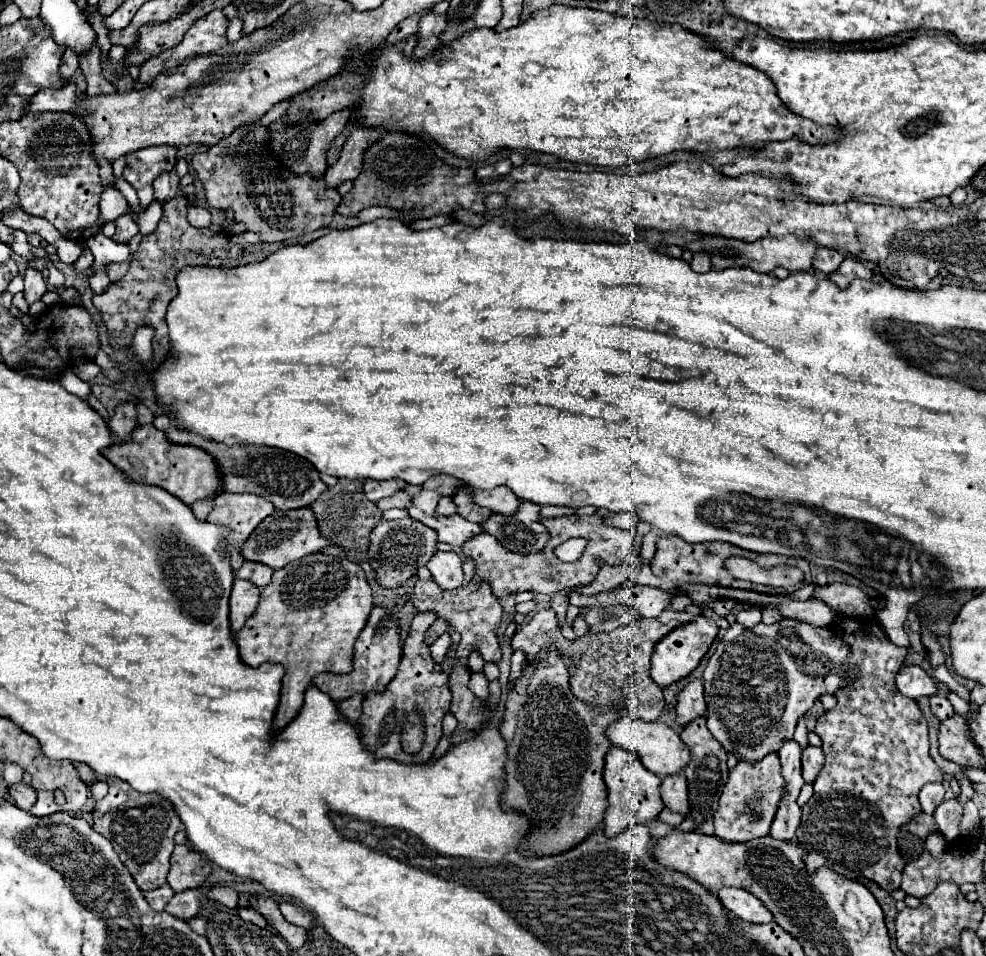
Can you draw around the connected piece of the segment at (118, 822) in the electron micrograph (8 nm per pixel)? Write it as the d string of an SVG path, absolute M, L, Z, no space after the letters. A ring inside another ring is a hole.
M116 776L106 778L110 790L104 800L94 802L94 830L106 836L120 860L130 870L140 890L154 890L166 882L170 870L170 856L174 850L174 834L180 828L180 816L164 796L140 794L128 782L118 780Z

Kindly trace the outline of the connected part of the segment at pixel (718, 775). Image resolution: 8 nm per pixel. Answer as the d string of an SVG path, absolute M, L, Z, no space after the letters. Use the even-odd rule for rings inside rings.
M698 718L692 720L690 724L686 724L680 732L680 738L684 740L684 744L688 746L688 750L692 752L692 760L690 764L686 764L686 768L682 770L682 774L688 780L688 800L690 800L690 812L688 818L694 820L694 832L700 832L702 824L714 816L716 808L718 808L718 800L720 800L720 792L728 780L728 768L726 768L726 750L720 746L720 742L708 732L706 728L706 720Z

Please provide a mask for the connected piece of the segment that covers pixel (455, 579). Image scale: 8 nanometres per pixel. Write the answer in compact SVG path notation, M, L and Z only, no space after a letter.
M436 552L428 562L428 570L432 580L444 590L454 590L464 582L462 560L454 552Z

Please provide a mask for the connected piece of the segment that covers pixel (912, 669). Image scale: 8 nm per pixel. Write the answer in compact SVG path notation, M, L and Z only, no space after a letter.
M902 666L902 670L896 676L896 686L898 692L910 698L920 698L920 696L936 696L938 688L936 682L918 666Z

